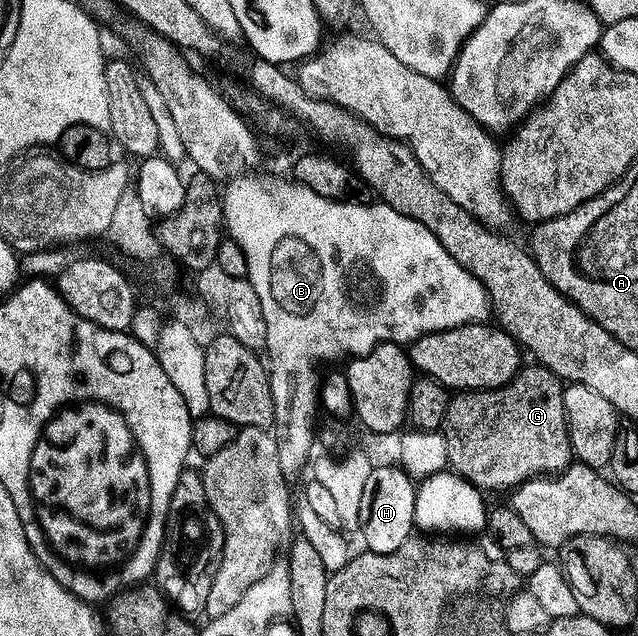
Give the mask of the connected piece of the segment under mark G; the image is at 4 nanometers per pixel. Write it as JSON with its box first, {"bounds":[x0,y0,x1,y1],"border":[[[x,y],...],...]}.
{"bounds":[442,367,573,494],"border":[[[525,367],[505,388],[457,395],[445,416],[442,431],[450,450],[449,465],[473,487],[485,493],[508,494],[534,479],[555,478],[573,467],[571,434],[568,433],[568,416],[563,404],[565,385],[550,369],[533,367]]]}

